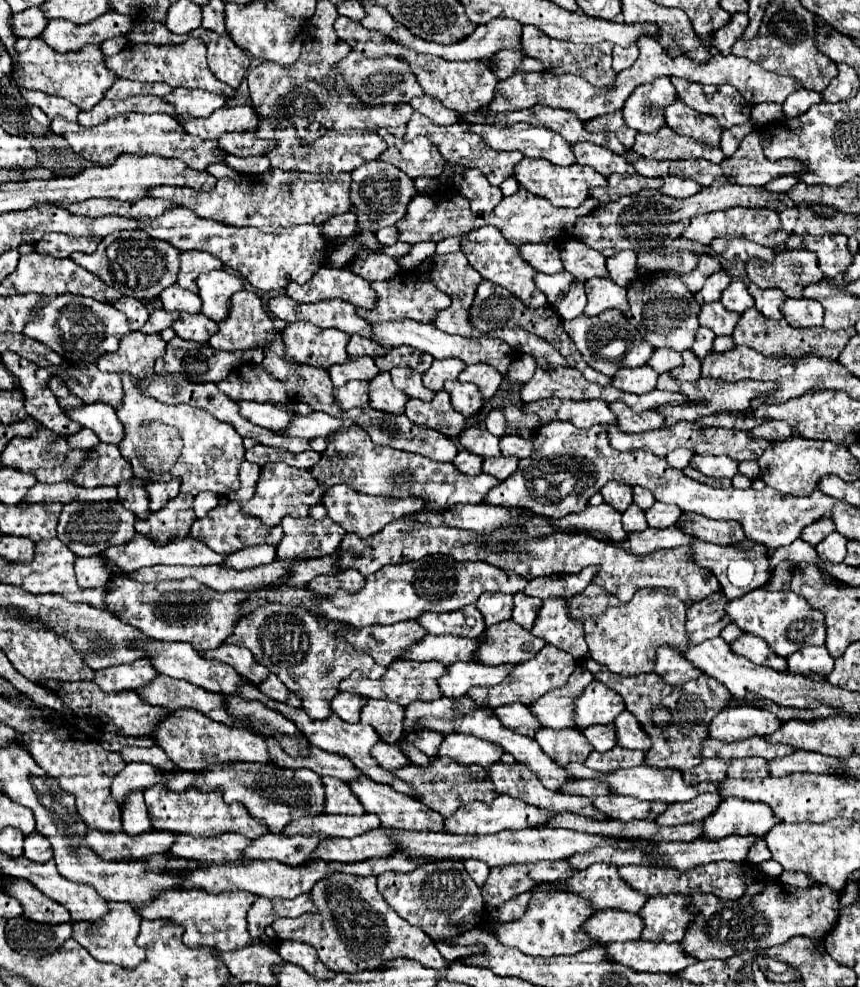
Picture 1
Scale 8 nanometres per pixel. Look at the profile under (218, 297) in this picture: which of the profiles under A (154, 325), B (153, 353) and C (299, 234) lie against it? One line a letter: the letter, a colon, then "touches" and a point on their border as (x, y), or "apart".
A: apart
B: apart
C: touches (235, 272)

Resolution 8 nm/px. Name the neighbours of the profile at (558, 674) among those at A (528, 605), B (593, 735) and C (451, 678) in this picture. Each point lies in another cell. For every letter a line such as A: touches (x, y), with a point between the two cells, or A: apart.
A: apart
B: apart
C: touches (494, 684)

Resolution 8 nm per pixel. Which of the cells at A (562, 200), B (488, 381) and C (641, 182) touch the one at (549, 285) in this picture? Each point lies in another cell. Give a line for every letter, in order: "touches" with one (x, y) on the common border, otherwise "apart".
A: apart
B: apart
C: apart

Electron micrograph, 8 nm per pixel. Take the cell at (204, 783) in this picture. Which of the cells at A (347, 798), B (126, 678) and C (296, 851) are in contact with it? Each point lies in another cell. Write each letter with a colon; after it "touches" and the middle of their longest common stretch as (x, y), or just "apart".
A: touches (324, 792)
B: apart
C: touches (275, 833)

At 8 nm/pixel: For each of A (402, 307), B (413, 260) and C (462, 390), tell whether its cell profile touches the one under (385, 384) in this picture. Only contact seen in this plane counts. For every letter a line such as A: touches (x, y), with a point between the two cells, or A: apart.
A: apart
B: apart
C: apart

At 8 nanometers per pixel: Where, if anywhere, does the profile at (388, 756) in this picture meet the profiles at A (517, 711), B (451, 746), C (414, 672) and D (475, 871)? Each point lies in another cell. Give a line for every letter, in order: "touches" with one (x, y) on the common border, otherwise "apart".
A: apart
B: apart
C: apart
D: apart

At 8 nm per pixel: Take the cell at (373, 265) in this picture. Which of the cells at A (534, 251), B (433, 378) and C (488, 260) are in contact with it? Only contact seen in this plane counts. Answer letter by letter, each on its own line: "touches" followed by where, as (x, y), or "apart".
A: apart
B: apart
C: apart

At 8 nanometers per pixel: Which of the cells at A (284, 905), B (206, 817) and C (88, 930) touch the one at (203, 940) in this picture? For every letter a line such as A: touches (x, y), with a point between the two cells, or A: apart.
A: touches (246, 920)
B: apart
C: touches (137, 913)

